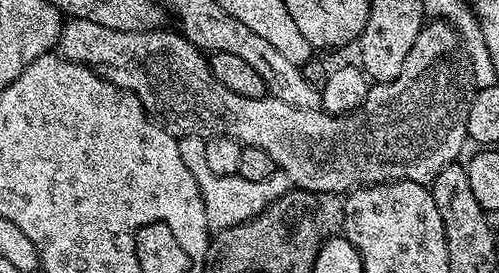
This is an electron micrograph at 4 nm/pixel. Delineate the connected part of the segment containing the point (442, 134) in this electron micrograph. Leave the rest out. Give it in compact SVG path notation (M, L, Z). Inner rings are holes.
M70 19L62 26L62 36L58 38L56 46L57 52L61 56L67 57L72 63L77 65L86 65L96 75L103 77L105 81L110 81L116 87L128 90L132 95L136 95L136 99L140 99L142 108L150 114L151 118L157 119L162 128L166 129L174 137L231 137L236 139L238 144L251 145L252 147L260 147L264 151L268 151L268 155L272 155L272 163L281 172L286 174L290 180L291 186L307 189L313 193L336 193L346 195L351 190L363 188L367 185L387 185L393 181L411 181L412 183L420 183L429 187L436 179L436 175L440 175L446 169L447 165L453 165L459 160L458 156L462 153L462 144L467 144L467 135L462 131L462 125L468 127L468 111L470 110L470 102L468 100L468 92L462 85L458 85L462 80L467 80L468 69L465 64L458 62L458 53L460 57L460 38L458 32L446 21L430 19L425 22L420 31L420 35L416 35L416 43L412 43L412 51L408 51L408 59L404 59L404 67L400 71L400 75L391 81L383 81L381 83L371 84L368 95L362 99L362 104L357 109L350 110L345 115L335 115L328 113L322 109L316 111L300 111L296 107L288 107L288 103L280 103L280 99L272 96L264 96L262 98L249 98L245 95L238 95L234 91L230 91L219 83L210 70L210 62L207 54L203 50L197 49L187 37L183 37L177 31L166 33L165 28L154 30L152 33L133 33L132 31L116 31L112 27L100 27L100 23L92 23L88 19Z

